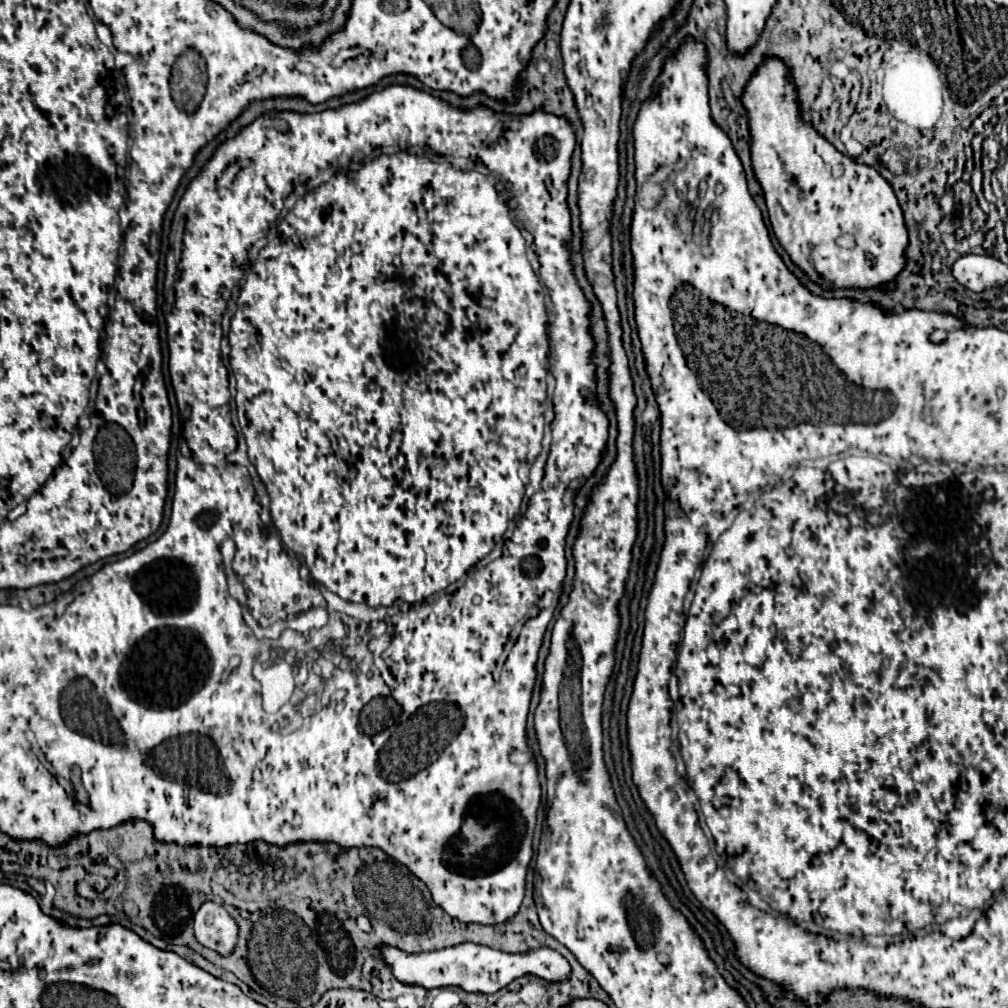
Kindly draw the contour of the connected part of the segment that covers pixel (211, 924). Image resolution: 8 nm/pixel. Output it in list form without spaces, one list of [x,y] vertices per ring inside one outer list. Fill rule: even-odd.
[[[204,902],[192,917],[194,934],[200,944],[228,956],[238,938],[238,926],[216,902]]]

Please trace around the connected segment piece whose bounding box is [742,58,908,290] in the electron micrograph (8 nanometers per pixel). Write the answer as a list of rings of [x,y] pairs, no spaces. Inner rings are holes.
[[[778,58],[764,60],[756,76],[752,76],[748,86],[744,88],[742,102],[750,118],[752,168],[758,182],[762,184],[774,234],[782,244],[782,248],[788,252],[790,260],[812,282],[818,282],[824,290],[838,290],[838,288],[894,290],[896,276],[906,268],[908,230],[892,186],[874,168],[858,164],[852,158],[838,152],[808,122],[800,118],[796,90],[788,78],[788,70],[782,64],[782,60]],[[846,234],[854,238],[852,248],[838,244],[838,240]]]

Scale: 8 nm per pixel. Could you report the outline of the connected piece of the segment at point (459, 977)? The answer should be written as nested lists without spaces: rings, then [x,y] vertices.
[[[380,944],[378,946],[384,964],[390,968],[394,978],[408,986],[422,986],[426,990],[444,988],[444,986],[458,986],[466,992],[482,992],[494,994],[508,986],[514,978],[524,974],[534,974],[548,982],[562,982],[570,976],[570,964],[562,954],[550,948],[538,948],[524,954],[506,954],[488,946],[480,944],[458,944],[452,948],[444,948],[438,952],[424,952],[424,954],[406,954],[404,950]]]

